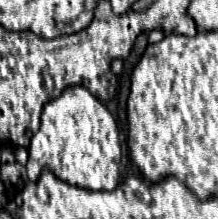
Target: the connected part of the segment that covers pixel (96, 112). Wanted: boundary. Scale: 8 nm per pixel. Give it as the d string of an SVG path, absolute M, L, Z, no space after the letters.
M84 86L66 88L44 106L42 124L30 140L28 154L26 173L32 182L40 178L42 168L50 168L60 180L86 190L114 190L120 182L122 148L116 120Z

